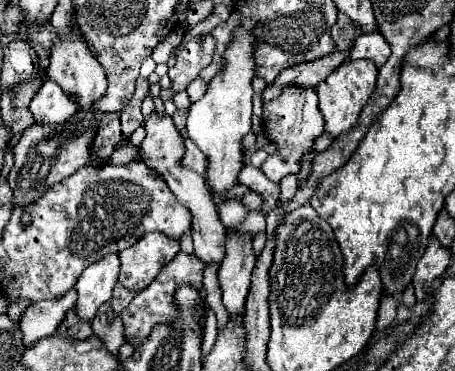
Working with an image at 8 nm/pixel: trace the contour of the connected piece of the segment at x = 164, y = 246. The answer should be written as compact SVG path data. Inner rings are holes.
M144 234L134 246L122 250L118 256L122 260L118 282L132 292L144 290L160 272L180 252L180 242L162 234Z

